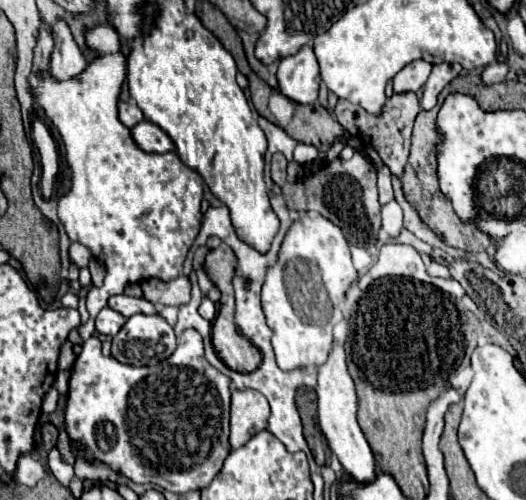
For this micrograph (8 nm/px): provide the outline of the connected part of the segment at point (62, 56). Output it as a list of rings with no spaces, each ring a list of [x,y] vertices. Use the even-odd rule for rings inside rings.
[[[58,19],[58,23],[54,25],[54,51],[50,57],[50,73],[54,73],[56,79],[68,79],[68,77],[84,71],[84,67],[86,67],[86,59],[84,59],[80,47],[74,45],[74,37],[72,37],[66,21]]]

